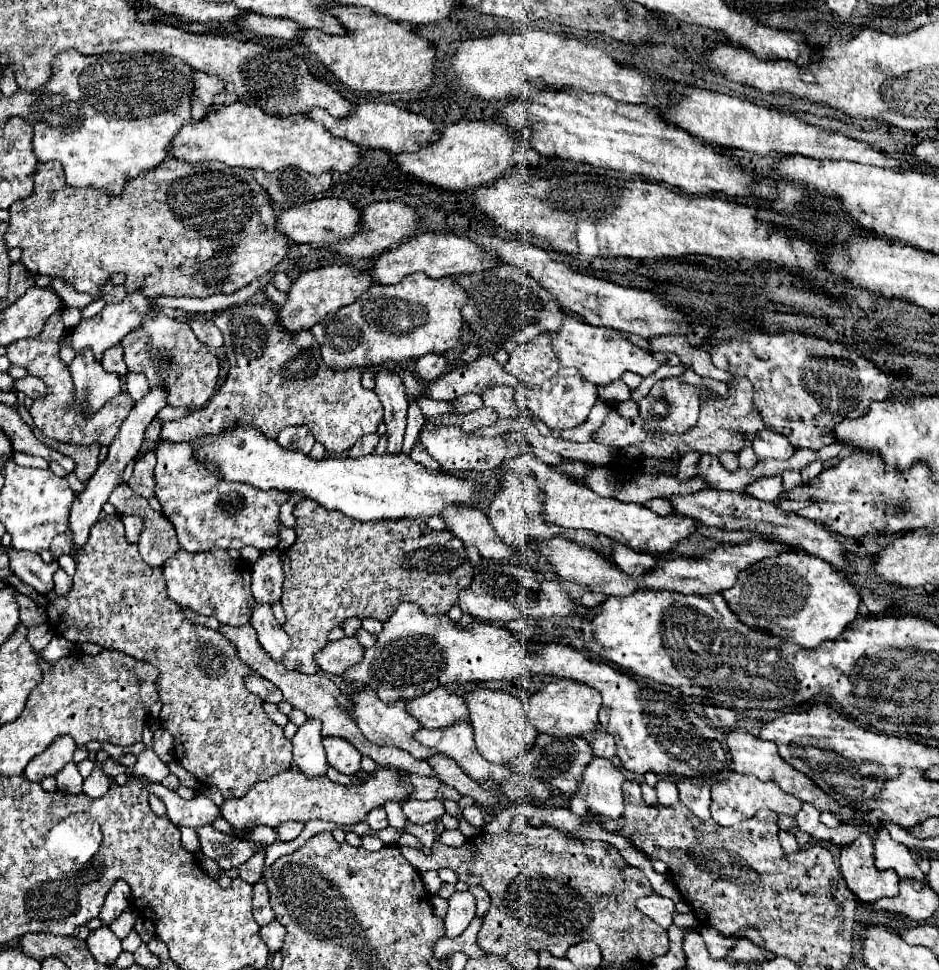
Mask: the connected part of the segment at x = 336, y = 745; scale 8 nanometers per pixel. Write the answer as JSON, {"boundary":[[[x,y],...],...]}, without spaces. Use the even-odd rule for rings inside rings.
{"boundary":[[[325,737],[323,747],[327,753],[327,761],[331,767],[345,775],[355,775],[361,769],[361,753],[351,747],[345,739],[339,737]]]}

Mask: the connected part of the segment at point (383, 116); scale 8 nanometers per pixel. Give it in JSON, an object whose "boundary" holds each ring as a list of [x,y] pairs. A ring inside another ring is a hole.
{"boundary":[[[353,103],[353,105],[355,107],[351,107],[351,111],[341,119],[331,117],[325,109],[311,109],[305,117],[311,121],[323,123],[327,127],[327,131],[335,137],[353,141],[363,147],[391,151],[391,153],[417,151],[419,143],[431,143],[439,137],[439,131],[435,129],[435,125],[429,119],[425,119],[423,115],[409,113],[397,105],[391,105],[391,103]]]}

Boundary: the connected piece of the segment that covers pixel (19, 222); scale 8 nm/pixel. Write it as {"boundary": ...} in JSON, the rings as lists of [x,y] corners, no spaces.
{"boundary":[[[165,159],[165,163],[161,163],[159,167],[151,169],[151,171],[143,171],[141,175],[129,179],[123,185],[121,195],[107,195],[101,189],[95,187],[67,187],[65,179],[63,179],[63,169],[59,167],[59,163],[47,163],[47,167],[37,167],[35,173],[35,191],[31,197],[13,203],[9,207],[9,227],[5,231],[5,243],[7,247],[19,247],[21,253],[21,263],[27,267],[27,271],[31,275],[49,275],[49,277],[65,277],[71,281],[71,285],[79,291],[79,293],[89,293],[89,295],[97,295],[101,291],[101,287],[105,285],[105,281],[113,275],[113,273],[125,273],[127,281],[125,281],[125,289],[127,293],[135,293],[137,289],[147,295],[147,297],[161,297],[161,295],[169,295],[169,297],[211,297],[215,293],[233,293],[245,285],[249,285],[253,279],[269,273],[277,263],[283,261],[285,253],[287,253],[287,245],[289,241],[279,235],[277,231],[273,231],[275,225],[275,211],[271,207],[271,199],[265,193],[265,189],[253,179],[251,169],[235,169],[235,167],[227,167],[223,163],[183,163],[183,161],[175,161],[175,159]]]}

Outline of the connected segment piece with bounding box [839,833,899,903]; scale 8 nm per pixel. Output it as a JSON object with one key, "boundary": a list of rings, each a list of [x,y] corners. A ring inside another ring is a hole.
{"boundary":[[[861,833],[853,843],[845,845],[841,849],[839,869],[847,881],[849,891],[863,903],[875,903],[877,899],[895,897],[899,893],[899,877],[893,871],[877,871],[875,869],[875,859],[873,859],[873,851],[871,851],[871,837],[867,833]]]}

